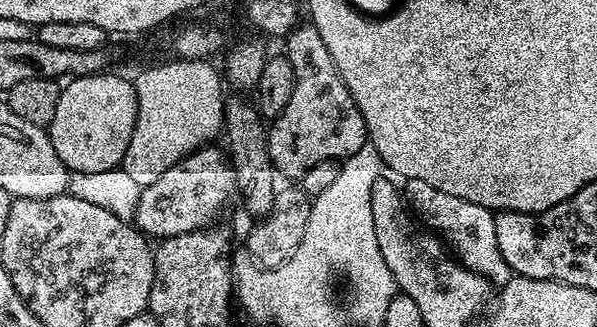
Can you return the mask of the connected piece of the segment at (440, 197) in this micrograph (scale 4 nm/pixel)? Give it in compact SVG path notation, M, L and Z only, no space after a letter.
M417 179L405 181L404 196L417 216L417 219L429 230L441 234L445 243L451 248L455 259L464 268L478 274L493 287L501 288L512 279L514 273L509 264L502 258L497 246L497 234L494 231L495 213L477 203L469 202L454 194L445 194L435 190L434 186Z

